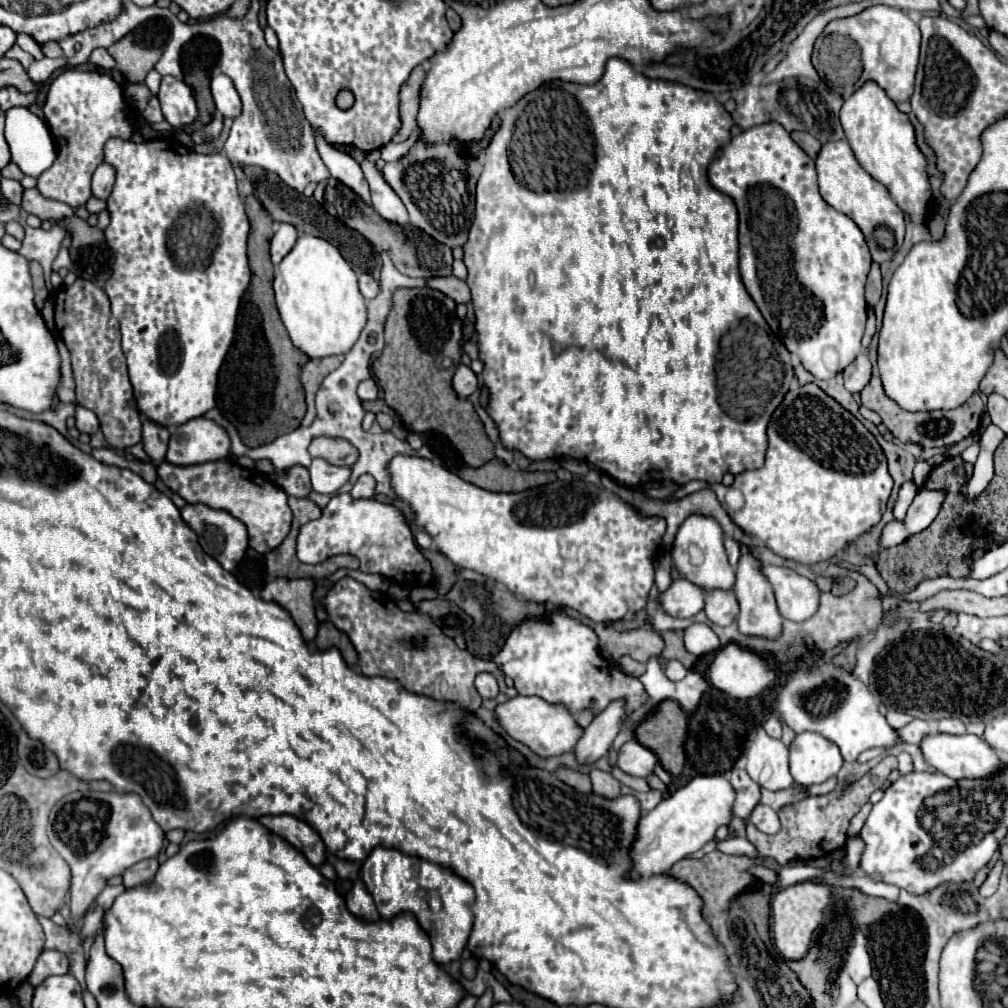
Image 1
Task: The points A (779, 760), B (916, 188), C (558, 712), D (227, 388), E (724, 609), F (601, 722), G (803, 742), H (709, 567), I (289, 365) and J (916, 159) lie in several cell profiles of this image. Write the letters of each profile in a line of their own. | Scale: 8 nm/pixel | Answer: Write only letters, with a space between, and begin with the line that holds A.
A
B J
C
D I
E
F
G
H

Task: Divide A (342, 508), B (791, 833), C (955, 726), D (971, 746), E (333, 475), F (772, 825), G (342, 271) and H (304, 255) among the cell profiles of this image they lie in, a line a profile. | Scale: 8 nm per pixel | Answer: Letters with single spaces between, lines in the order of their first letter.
A
B
C
D
E
F
G H

